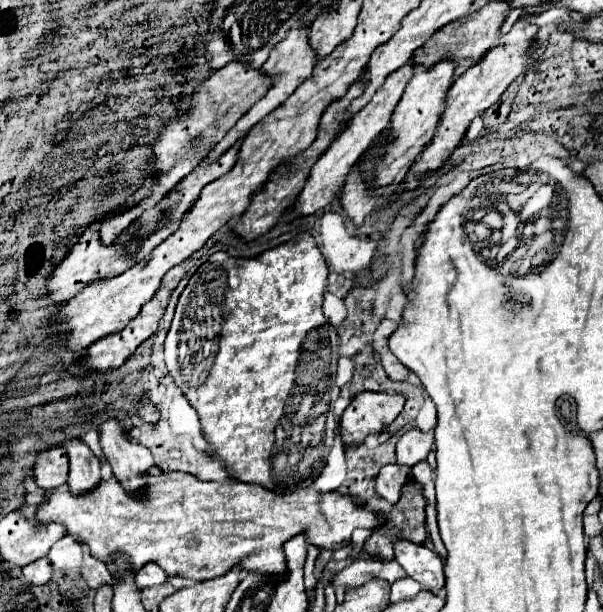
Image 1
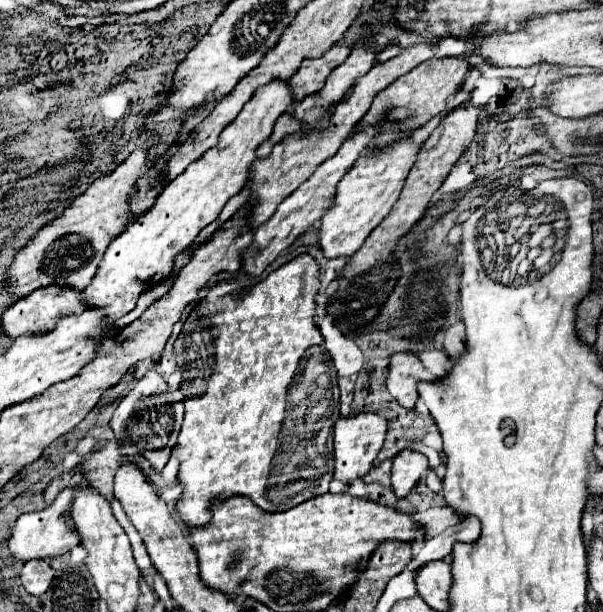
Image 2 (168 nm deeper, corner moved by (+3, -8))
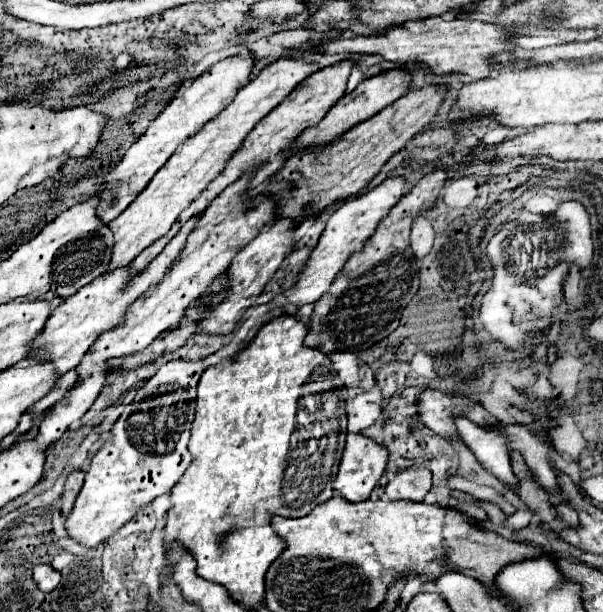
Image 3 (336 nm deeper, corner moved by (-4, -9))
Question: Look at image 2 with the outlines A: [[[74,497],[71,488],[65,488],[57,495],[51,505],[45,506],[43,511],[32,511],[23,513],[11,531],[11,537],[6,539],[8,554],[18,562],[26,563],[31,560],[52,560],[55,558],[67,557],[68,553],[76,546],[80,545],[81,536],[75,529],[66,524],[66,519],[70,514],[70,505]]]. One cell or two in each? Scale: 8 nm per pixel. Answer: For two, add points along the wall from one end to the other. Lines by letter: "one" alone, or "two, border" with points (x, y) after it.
A: one

